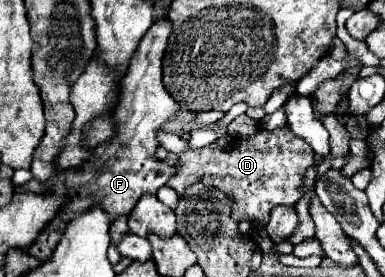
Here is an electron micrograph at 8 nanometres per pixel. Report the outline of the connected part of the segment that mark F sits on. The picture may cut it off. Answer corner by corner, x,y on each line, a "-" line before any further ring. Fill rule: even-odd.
167,17
153,23
149,33
141,39
135,55
131,57
131,65
127,69
127,75
121,81
121,95
119,105
115,107
115,135
101,143
99,149
93,153
93,157
77,171
67,173
67,187
71,189
71,197
59,217
39,235
35,245
27,249
27,253
35,255
39,261
47,261
55,249
55,245
61,239
61,221
65,219
65,227
69,221
73,221
79,213
85,213
93,207
101,207
109,213
111,221
115,221
121,215
129,215
137,201
143,195
155,195
159,187
167,183
167,177
175,171
173,167
165,165
163,161
155,159
157,151
157,137
155,131
175,115
179,109
175,101
169,97
169,93
163,87
161,81
161,61
167,47
167,39
171,33
171,23

